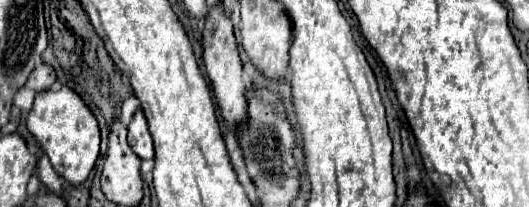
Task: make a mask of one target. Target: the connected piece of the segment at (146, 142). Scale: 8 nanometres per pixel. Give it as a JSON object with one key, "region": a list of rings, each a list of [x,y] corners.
{"region":[[[137,108],[129,124],[129,146],[141,160],[153,158],[153,152],[155,152],[153,138],[151,138],[151,132],[149,132],[149,126],[147,126],[147,120],[141,108]]]}

